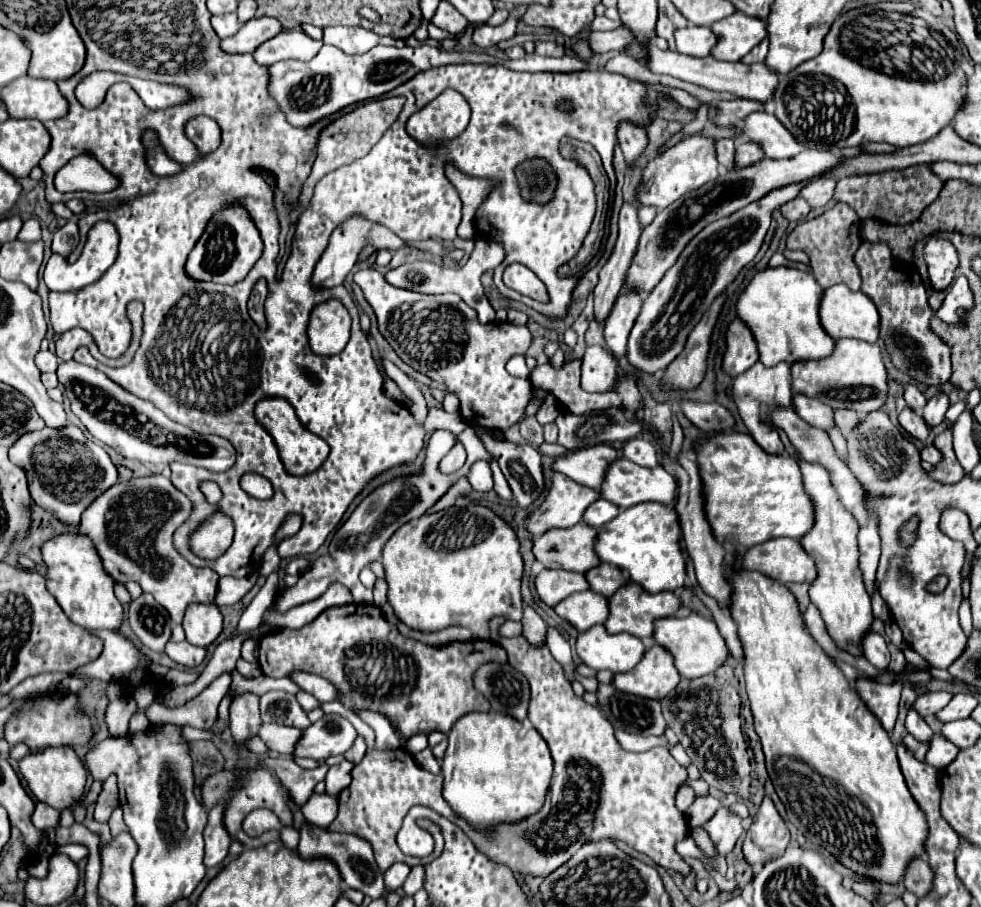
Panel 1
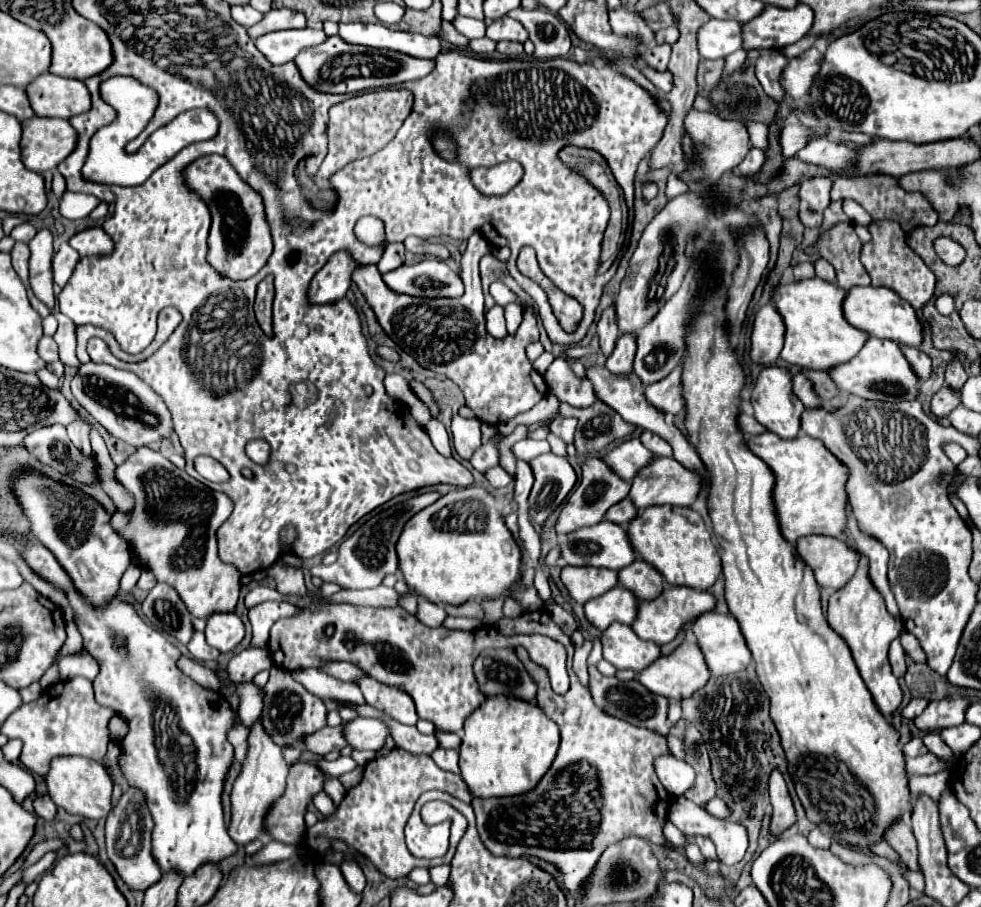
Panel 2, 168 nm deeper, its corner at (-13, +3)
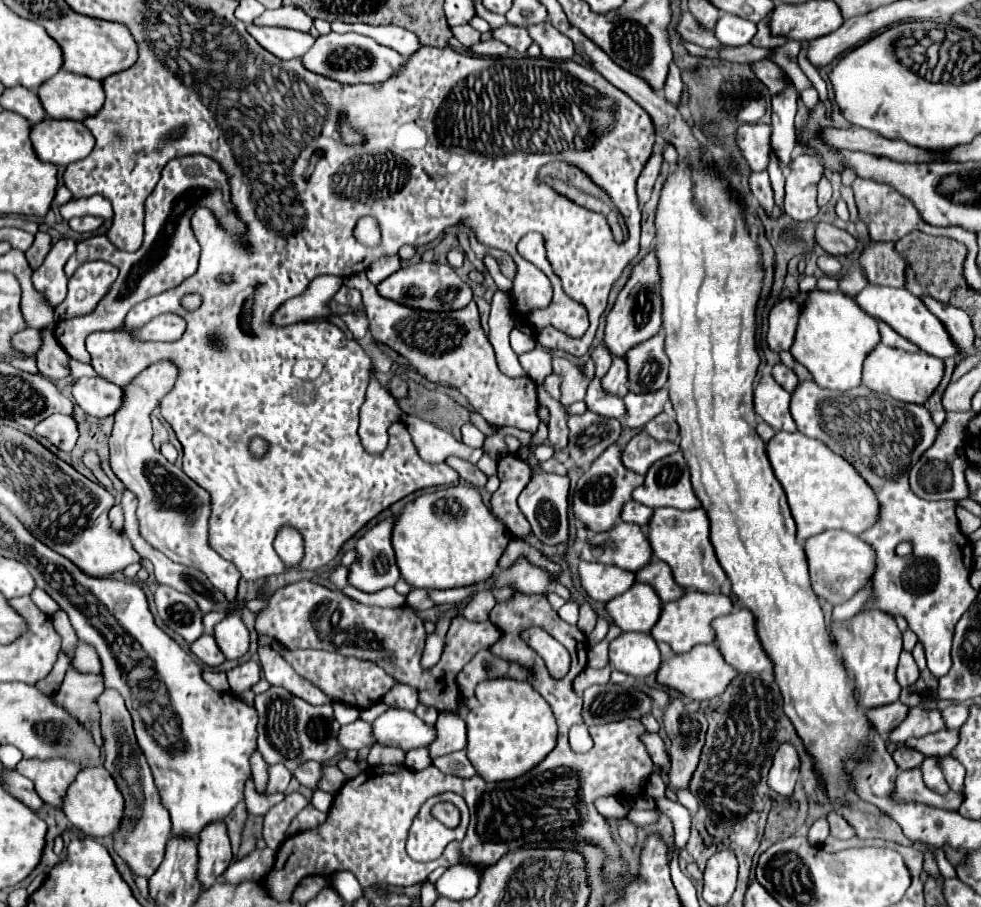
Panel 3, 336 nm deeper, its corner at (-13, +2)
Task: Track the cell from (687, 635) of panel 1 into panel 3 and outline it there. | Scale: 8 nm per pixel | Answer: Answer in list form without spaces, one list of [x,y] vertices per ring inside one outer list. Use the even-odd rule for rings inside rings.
[[[738,608],[712,622],[716,634],[716,648],[720,650],[726,664],[738,672],[762,672],[770,670],[772,664],[762,652],[754,632],[754,616],[746,608]]]

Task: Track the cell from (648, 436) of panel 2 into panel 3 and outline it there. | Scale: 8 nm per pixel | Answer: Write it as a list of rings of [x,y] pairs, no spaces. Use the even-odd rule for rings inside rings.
[[[662,412],[656,418],[652,418],[644,430],[654,436],[656,440],[668,440],[668,442],[680,442],[680,430],[676,424],[676,418],[670,412]]]

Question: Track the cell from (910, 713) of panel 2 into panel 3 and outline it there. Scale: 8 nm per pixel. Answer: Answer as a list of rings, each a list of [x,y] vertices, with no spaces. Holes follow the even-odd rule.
[[[900,700],[894,702],[894,704],[886,704],[882,708],[872,708],[870,712],[866,712],[868,720],[872,722],[874,730],[882,736],[890,734],[898,724],[902,724],[902,720],[906,720],[908,716],[908,706],[902,704]]]

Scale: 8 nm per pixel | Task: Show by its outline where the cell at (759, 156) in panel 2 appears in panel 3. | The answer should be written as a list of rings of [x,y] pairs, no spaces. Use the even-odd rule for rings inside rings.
[[[762,170],[762,172],[752,172],[750,174],[750,190],[752,190],[752,196],[760,200],[762,208],[774,216],[774,194],[772,194],[772,186],[770,186],[770,180],[768,180],[768,172]]]

